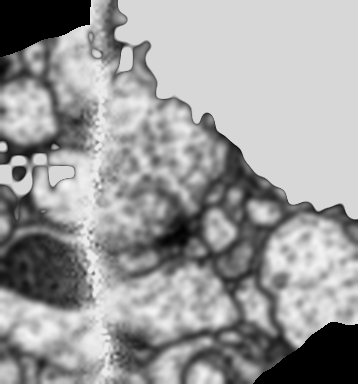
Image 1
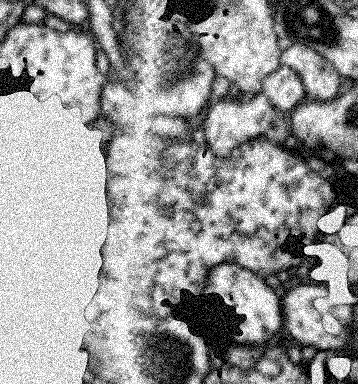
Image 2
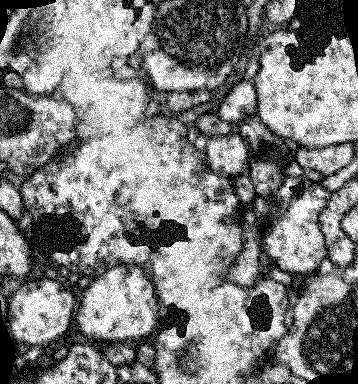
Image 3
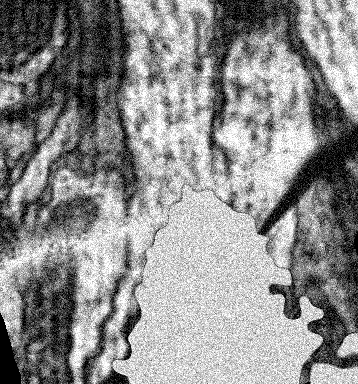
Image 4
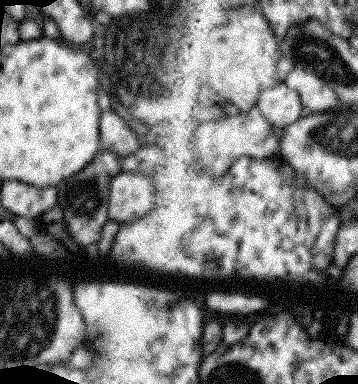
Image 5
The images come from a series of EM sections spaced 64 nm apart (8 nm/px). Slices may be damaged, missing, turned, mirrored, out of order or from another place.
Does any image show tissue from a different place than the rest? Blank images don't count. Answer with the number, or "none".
4

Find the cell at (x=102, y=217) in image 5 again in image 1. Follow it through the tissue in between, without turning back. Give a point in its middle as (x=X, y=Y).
(x=236, y=264)

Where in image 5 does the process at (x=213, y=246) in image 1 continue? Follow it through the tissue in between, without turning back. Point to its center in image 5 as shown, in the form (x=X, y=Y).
(x=130, y=196)

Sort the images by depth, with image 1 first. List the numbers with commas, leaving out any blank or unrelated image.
1, 2, 3, 5

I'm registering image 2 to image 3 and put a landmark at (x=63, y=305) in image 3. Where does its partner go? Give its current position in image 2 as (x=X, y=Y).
(x=297, y=307)

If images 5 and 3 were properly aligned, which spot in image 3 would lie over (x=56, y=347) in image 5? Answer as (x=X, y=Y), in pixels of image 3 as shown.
(x=301, y=368)

